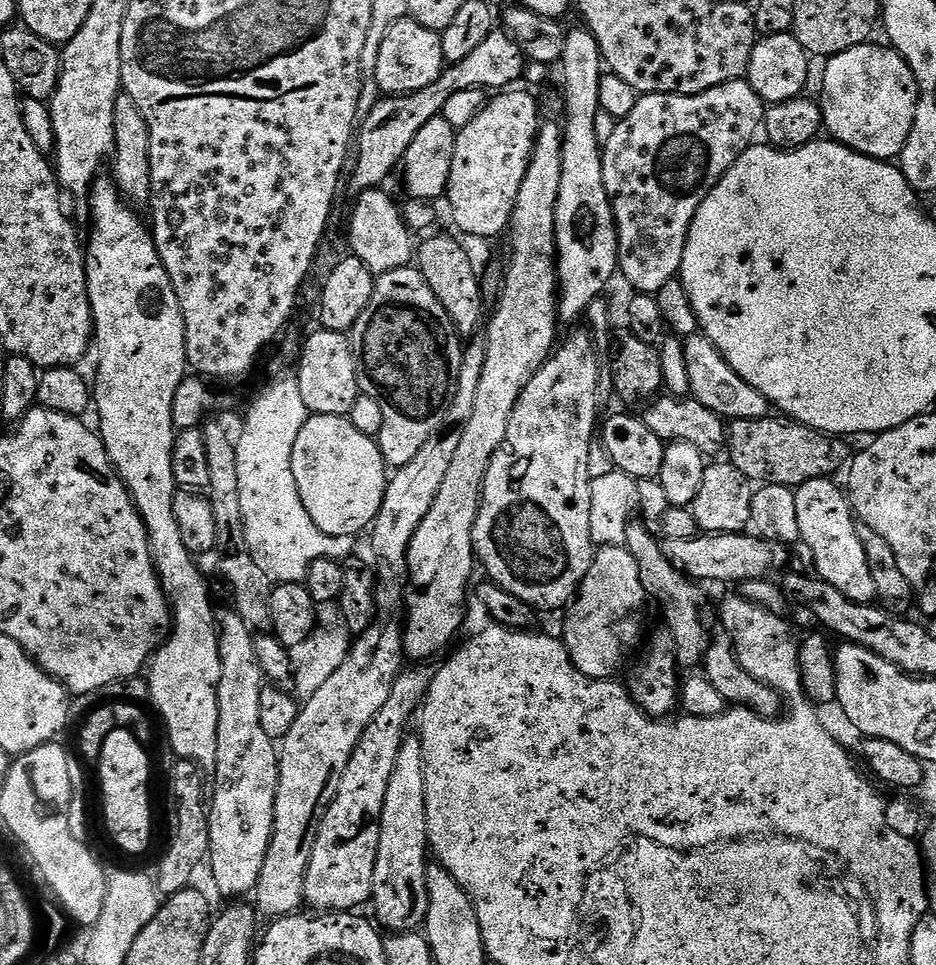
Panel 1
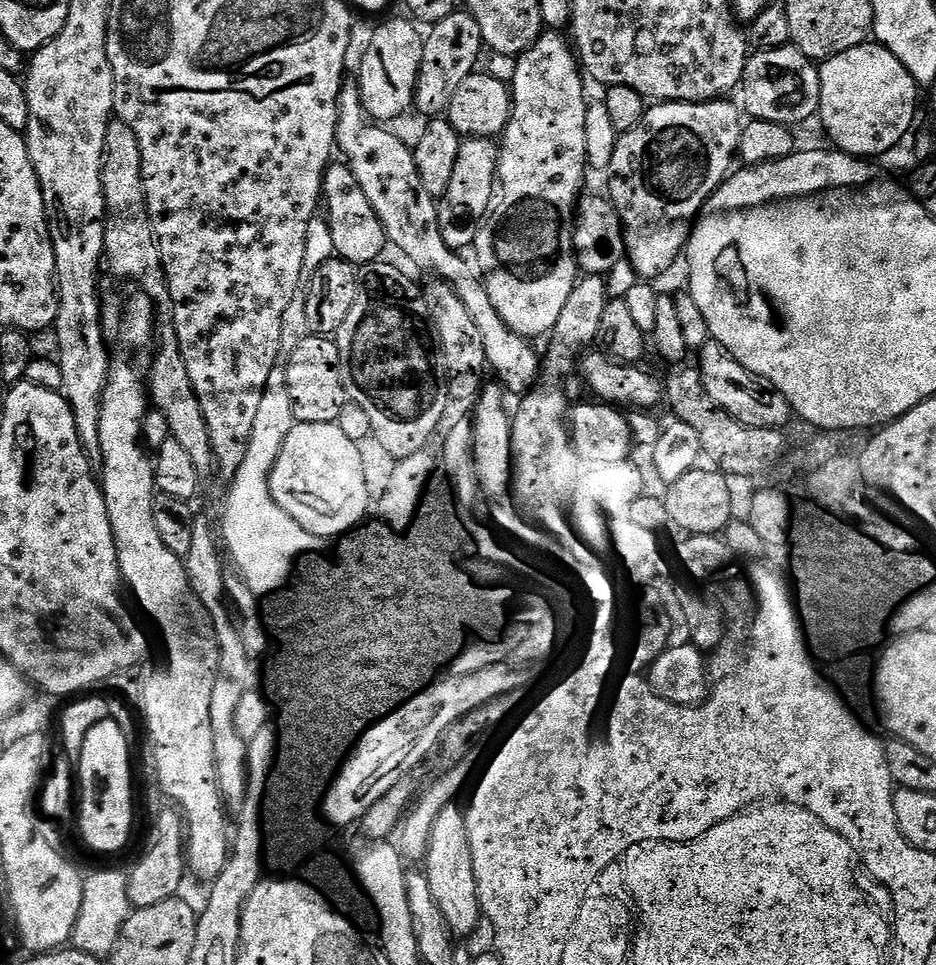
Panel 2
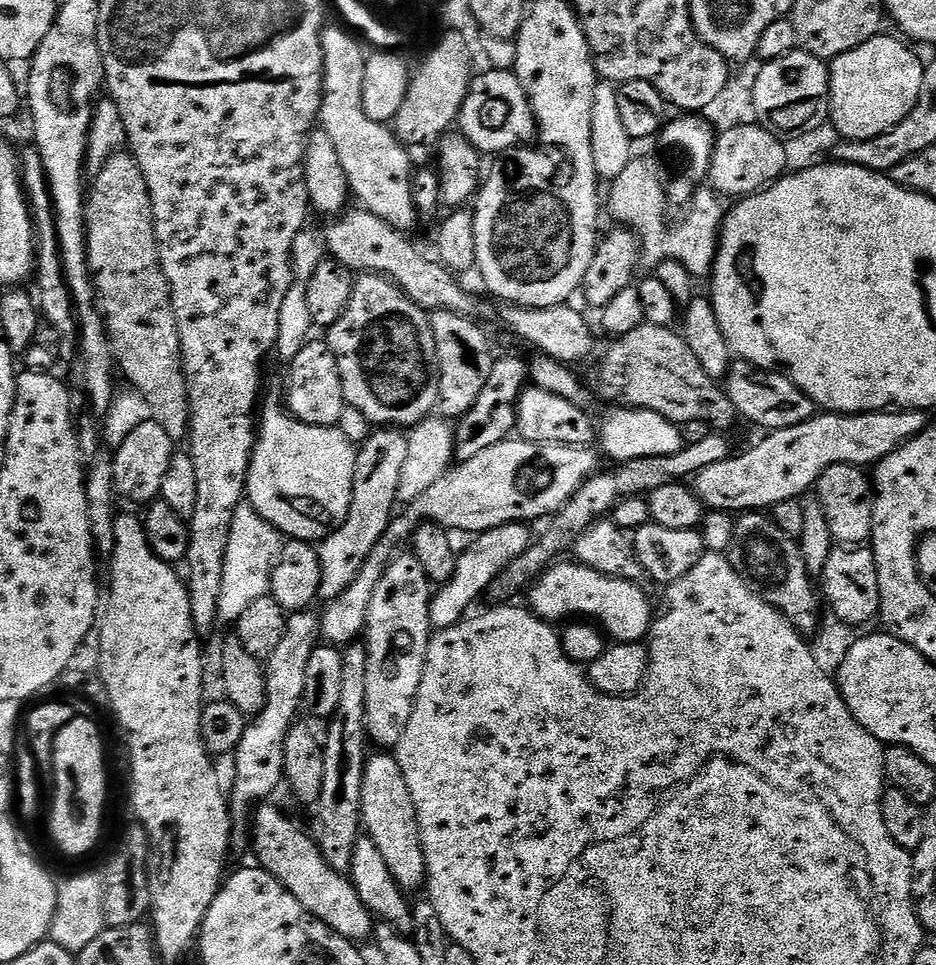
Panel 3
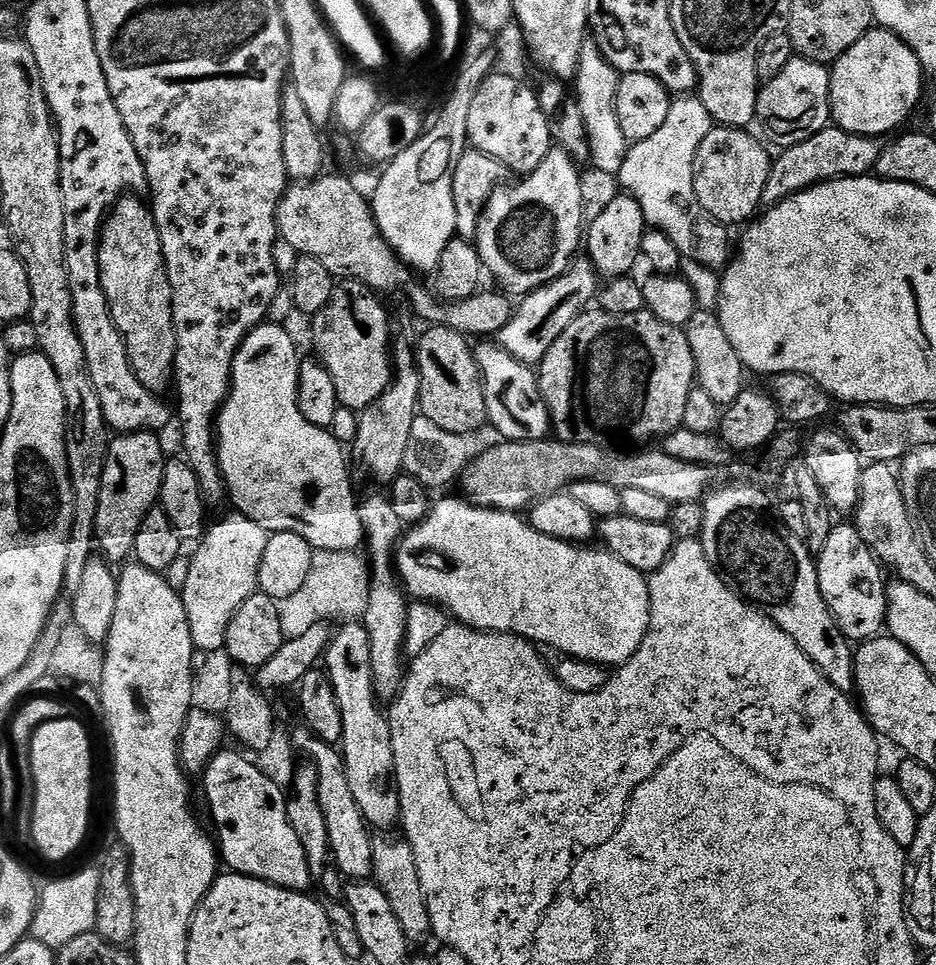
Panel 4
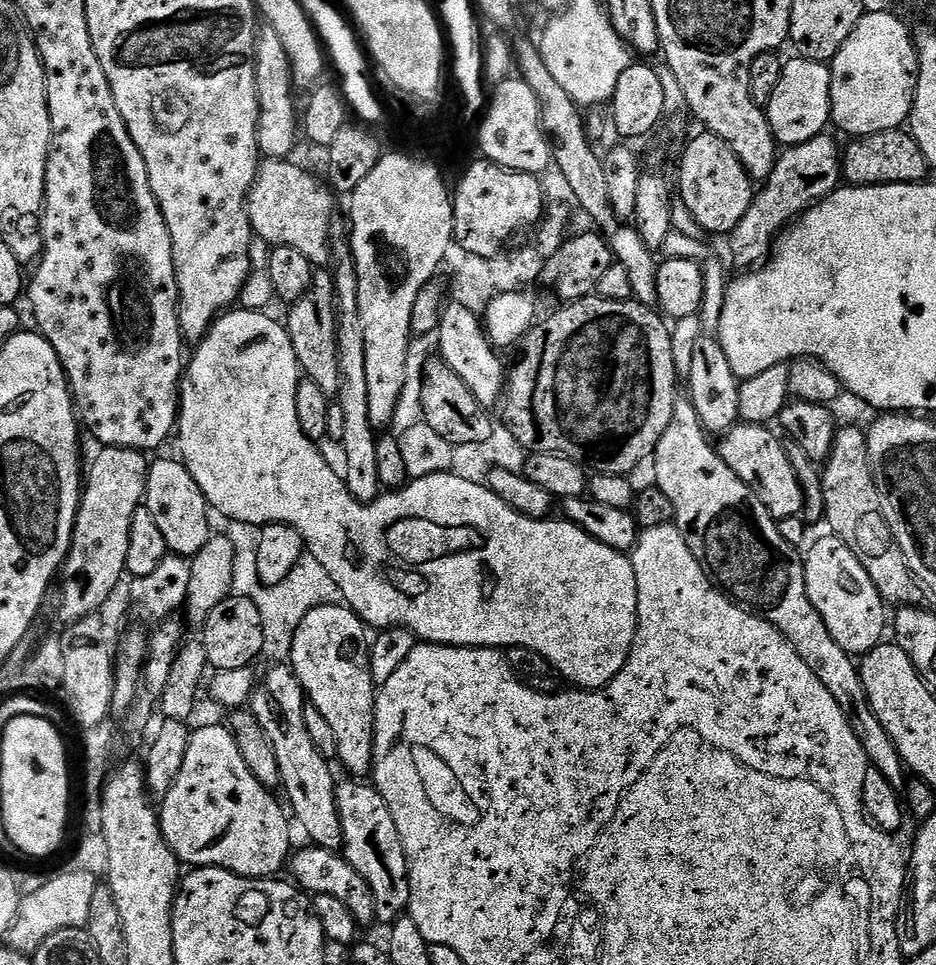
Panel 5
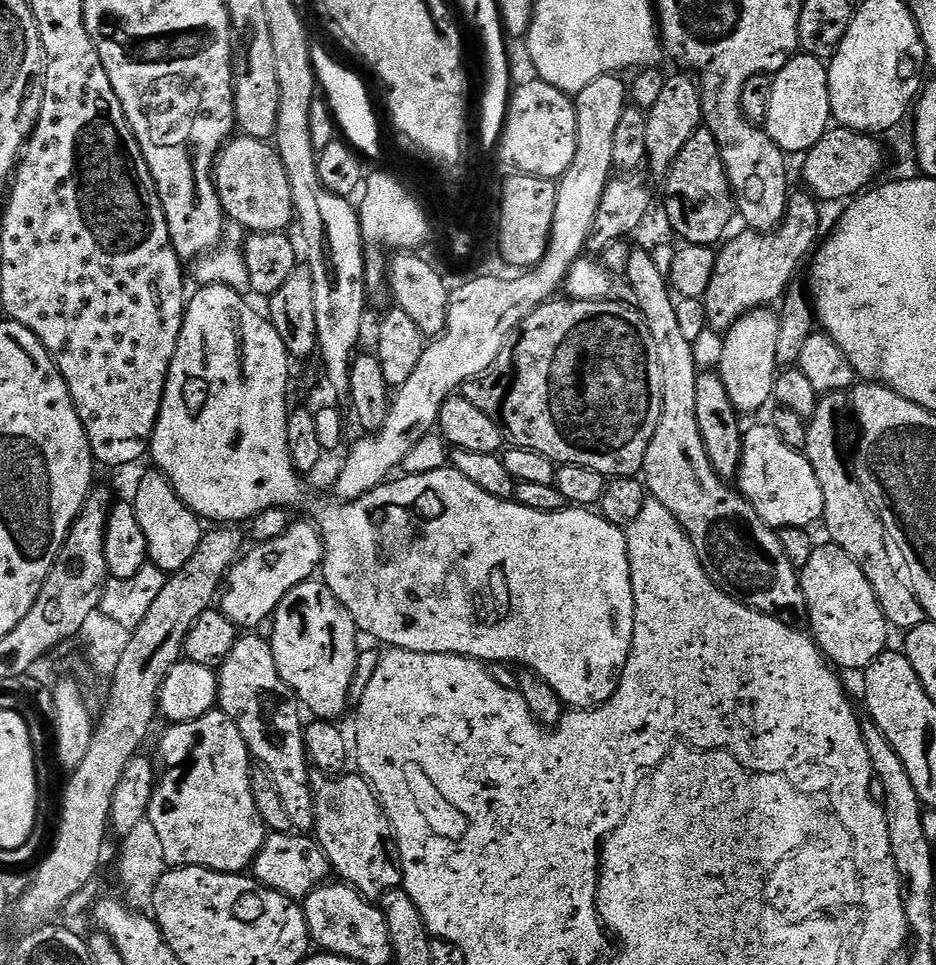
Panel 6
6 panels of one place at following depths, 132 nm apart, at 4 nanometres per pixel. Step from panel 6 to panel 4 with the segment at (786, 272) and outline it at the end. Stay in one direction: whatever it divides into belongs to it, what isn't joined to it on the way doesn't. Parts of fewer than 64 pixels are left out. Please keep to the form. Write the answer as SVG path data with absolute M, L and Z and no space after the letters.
M829 126L821 132L815 132L810 138L798 140L787 145L789 148L779 157L773 159L770 178L766 178L766 188L762 190L762 201L765 205L781 204L788 196L795 192L805 192L816 184L827 184L830 180L838 180L846 176L867 176L873 171L882 154L884 144L874 136L859 136L850 134L846 130Z

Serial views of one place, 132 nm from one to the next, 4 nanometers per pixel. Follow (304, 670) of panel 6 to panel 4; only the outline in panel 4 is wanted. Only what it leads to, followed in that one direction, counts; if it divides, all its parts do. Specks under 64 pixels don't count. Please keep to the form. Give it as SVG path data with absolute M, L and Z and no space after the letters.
M348 622L345 628L331 633L328 649L322 657L323 671L334 686L338 710L342 714L342 755L346 766L346 778L350 778L350 790L358 810L376 830L392 830L400 824L400 795L396 793L394 773L394 742L390 738L388 717L378 703L376 687L372 681L370 662L370 638L363 623Z

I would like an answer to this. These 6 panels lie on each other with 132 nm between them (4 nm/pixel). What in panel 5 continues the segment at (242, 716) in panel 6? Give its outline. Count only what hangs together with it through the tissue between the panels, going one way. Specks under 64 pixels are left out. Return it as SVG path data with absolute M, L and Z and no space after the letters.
M280 662L259 681L252 694L250 711L258 718L266 738L278 754L278 770L282 770L282 792L288 795L291 815L308 831L308 836L317 848L340 852L344 847L343 828L336 801L337 778L332 777L333 765L314 746L306 730L306 697L302 682L287 663Z

